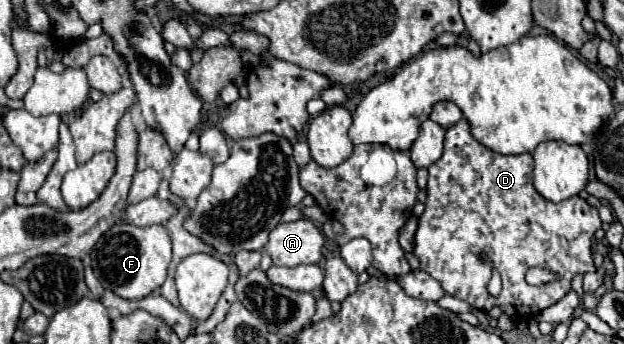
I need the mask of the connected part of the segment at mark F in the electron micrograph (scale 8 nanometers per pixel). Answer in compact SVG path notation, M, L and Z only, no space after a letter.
M129 223L113 225L91 249L91 267L99 283L123 299L143 299L159 289L171 263L171 239L163 225L135 227Z

